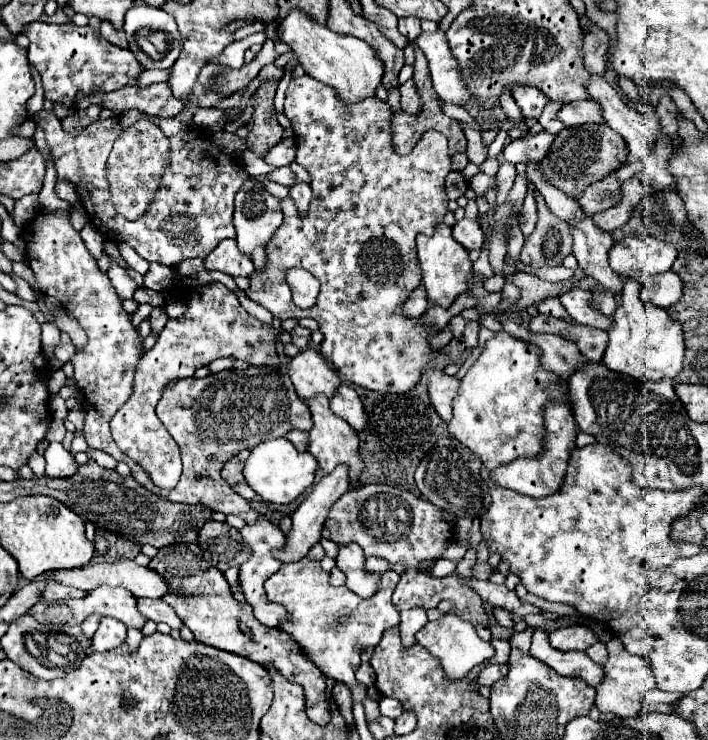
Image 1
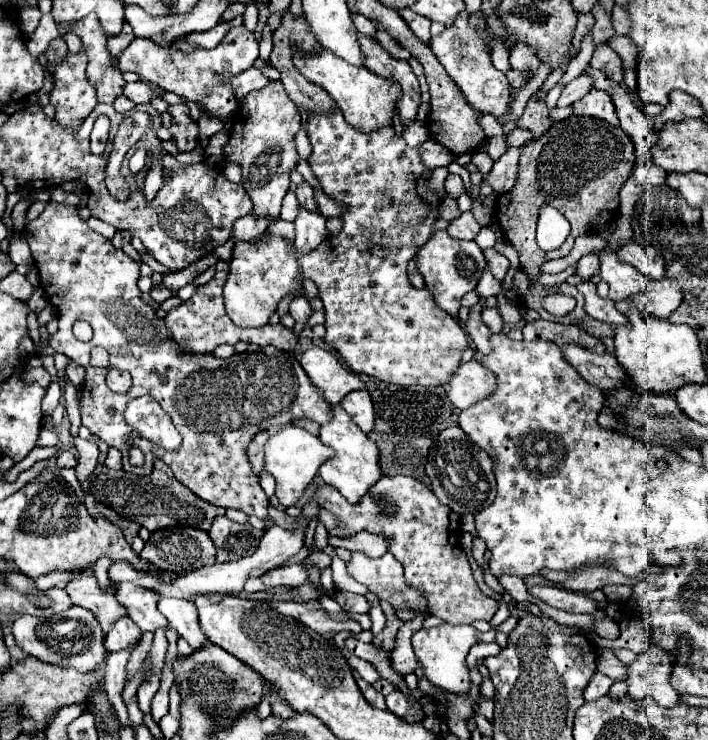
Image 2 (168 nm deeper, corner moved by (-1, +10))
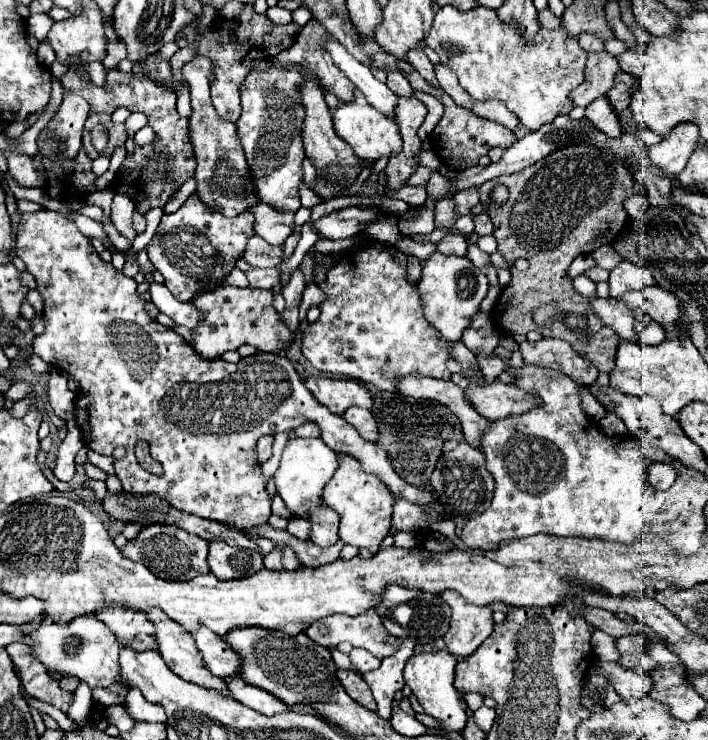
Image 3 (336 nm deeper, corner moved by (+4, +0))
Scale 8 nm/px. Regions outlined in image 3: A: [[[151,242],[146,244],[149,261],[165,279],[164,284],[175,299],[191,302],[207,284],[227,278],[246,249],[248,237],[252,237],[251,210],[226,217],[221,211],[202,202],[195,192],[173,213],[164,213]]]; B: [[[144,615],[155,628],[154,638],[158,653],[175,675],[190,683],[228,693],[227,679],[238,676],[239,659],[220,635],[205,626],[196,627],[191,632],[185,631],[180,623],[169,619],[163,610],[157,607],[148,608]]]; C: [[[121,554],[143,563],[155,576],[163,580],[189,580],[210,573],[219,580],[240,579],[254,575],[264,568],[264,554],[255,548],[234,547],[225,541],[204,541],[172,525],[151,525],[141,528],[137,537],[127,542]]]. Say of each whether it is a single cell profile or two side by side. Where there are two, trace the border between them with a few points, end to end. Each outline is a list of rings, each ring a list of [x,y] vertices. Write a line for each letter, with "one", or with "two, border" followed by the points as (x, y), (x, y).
A: one
B: two, border (190, 632), (190, 637), (203, 665), (212, 674), (226, 680)
C: two, border (208, 542), (206, 561), (210, 571)

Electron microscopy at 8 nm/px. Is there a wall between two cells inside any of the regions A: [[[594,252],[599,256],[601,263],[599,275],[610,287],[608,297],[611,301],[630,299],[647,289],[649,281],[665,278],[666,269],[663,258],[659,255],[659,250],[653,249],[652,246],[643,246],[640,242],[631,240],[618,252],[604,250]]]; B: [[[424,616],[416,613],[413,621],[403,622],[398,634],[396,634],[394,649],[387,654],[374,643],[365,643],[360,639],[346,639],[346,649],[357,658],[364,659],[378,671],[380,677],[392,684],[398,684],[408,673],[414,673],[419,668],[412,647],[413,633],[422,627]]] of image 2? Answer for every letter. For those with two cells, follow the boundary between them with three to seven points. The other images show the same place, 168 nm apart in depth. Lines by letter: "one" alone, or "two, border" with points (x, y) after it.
A: two, border (617, 252), (616, 256), (621, 261), (641, 272), (649, 280)
B: two, border (389, 654), (389, 666), (402, 678)

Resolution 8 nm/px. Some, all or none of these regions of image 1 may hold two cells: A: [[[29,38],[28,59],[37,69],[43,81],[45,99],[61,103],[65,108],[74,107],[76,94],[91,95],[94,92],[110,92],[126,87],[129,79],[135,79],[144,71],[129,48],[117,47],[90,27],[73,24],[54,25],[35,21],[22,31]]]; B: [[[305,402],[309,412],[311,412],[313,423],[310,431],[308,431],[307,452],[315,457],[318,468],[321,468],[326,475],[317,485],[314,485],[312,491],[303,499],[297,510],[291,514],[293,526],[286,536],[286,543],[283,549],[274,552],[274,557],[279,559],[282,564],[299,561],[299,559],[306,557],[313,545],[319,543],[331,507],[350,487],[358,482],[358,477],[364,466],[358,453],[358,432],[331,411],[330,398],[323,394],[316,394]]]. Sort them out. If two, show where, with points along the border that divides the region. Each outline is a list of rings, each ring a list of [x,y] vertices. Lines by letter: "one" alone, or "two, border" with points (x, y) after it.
A: one
B: two, border (325, 473), (329, 472), (338, 463), (343, 462), (348, 467), (348, 477), (351, 486)

